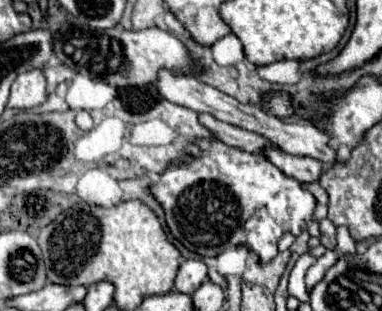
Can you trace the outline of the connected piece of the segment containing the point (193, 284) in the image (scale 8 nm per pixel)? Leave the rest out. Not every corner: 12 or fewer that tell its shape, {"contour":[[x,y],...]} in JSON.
{"contour":[[186,259],[174,289],[192,295],[206,279],[202,259]]}

